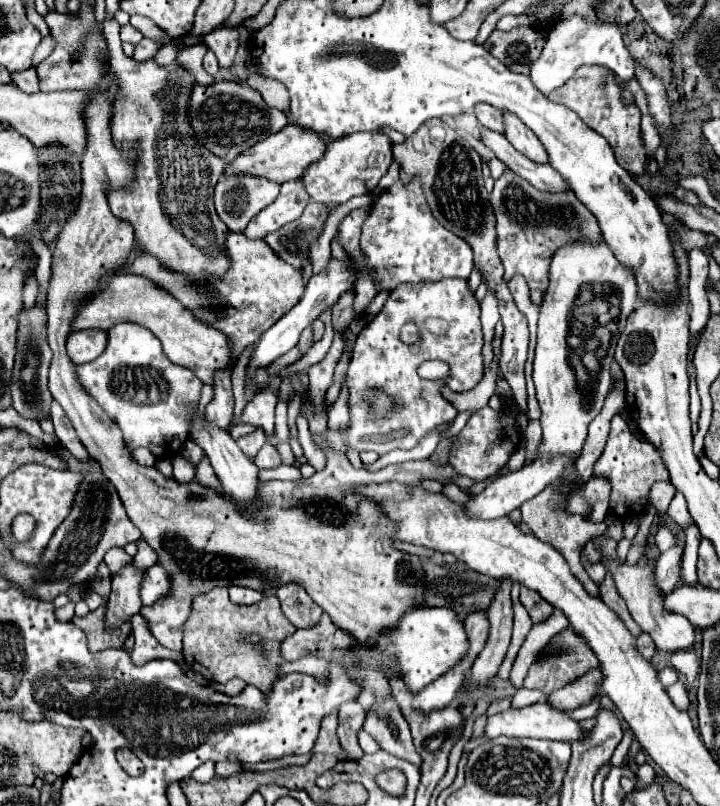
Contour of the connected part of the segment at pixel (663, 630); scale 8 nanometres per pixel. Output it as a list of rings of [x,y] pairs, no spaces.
[[[594,536],[592,542],[596,544],[596,548],[600,550],[602,558],[606,558],[610,562],[608,566],[608,572],[612,574],[614,578],[614,584],[616,584],[616,590],[618,594],[624,598],[626,606],[628,606],[628,612],[630,616],[634,618],[634,622],[646,632],[652,636],[656,648],[664,650],[664,652],[678,652],[678,650],[690,650],[692,644],[694,644],[694,626],[682,616],[682,614],[674,614],[674,612],[668,612],[664,608],[664,594],[656,588],[656,582],[654,582],[654,568],[650,566],[650,562],[646,558],[638,560],[634,566],[628,566],[626,562],[620,562],[616,558],[616,546],[618,542],[614,538],[606,538],[606,536]]]

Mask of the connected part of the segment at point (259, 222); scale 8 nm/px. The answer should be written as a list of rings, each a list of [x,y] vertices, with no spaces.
[[[290,180],[288,184],[282,184],[278,198],[254,220],[250,220],[250,224],[244,228],[244,236],[250,240],[258,240],[270,232],[276,232],[284,224],[296,220],[306,208],[308,200],[310,196],[306,196],[306,188],[302,188],[300,180]]]

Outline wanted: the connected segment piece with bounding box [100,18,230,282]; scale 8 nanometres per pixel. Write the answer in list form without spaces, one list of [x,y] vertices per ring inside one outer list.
[[[114,18],[104,20],[102,24],[104,36],[110,48],[110,76],[102,82],[100,90],[108,90],[110,84],[118,86],[118,94],[112,102],[112,140],[114,146],[120,150],[136,150],[136,162],[134,162],[134,180],[126,188],[110,188],[108,204],[116,218],[132,224],[136,242],[142,252],[154,256],[160,260],[164,268],[170,272],[182,272],[190,276],[194,282],[204,280],[206,274],[212,276],[224,276],[230,268],[230,258],[226,250],[226,234],[228,228],[222,224],[214,210],[214,186],[222,178],[224,160],[214,156],[208,148],[204,148],[194,136],[194,130],[188,122],[188,108],[190,108],[190,94],[196,86],[196,78],[182,68],[180,64],[172,62],[168,66],[156,64],[156,60],[136,62],[128,56],[124,56],[120,46],[120,24]]]

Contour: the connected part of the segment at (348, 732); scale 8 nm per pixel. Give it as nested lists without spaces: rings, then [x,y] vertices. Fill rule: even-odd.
[[[356,702],[340,706],[336,734],[338,734],[340,746],[346,752],[348,760],[360,760],[362,758],[362,754],[356,754],[356,732],[362,728],[364,716],[366,716],[364,708]]]

